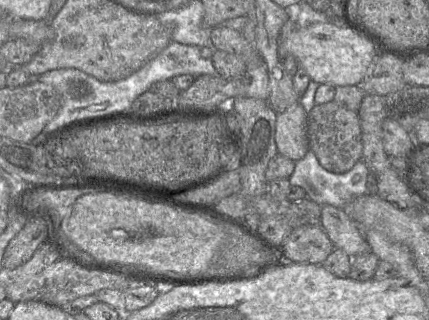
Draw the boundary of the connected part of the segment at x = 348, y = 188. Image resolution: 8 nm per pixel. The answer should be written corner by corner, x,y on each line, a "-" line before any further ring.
309,149
302,159
295,162
294,171
288,178
288,181
291,186
303,188
307,193
307,197
320,206
327,204
344,209
355,198
368,195
368,188
366,187
368,174
369,169
361,159
345,173
336,174
329,172
320,165
313,151

